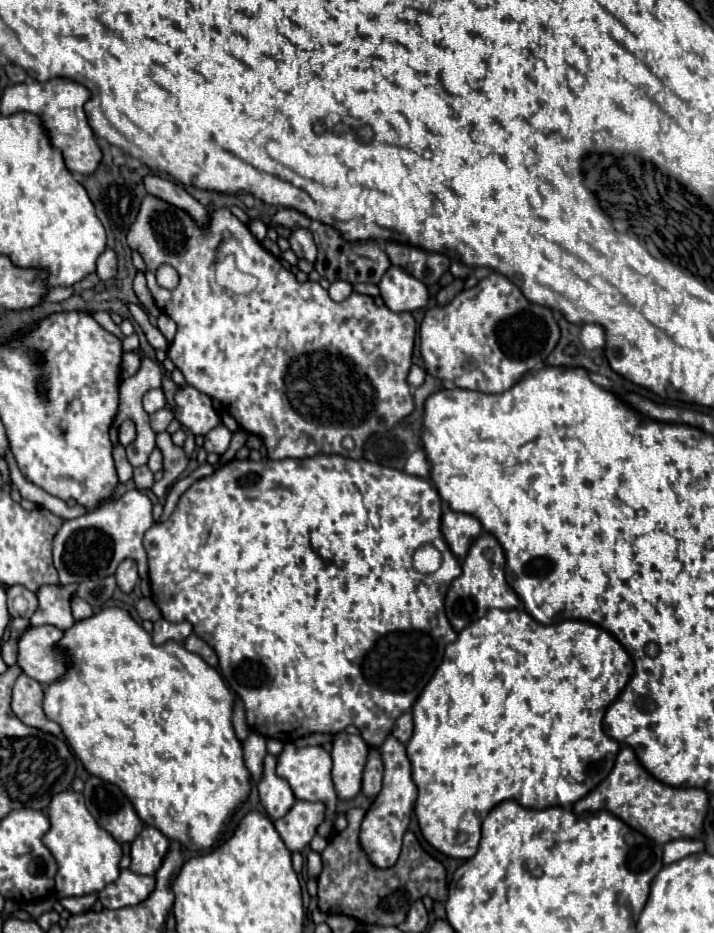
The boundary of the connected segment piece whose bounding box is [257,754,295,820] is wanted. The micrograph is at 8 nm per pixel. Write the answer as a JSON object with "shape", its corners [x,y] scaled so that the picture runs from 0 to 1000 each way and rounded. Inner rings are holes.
{"shape":[[[374,808],[371,819],[368,819],[368,832],[360,838],[366,862],[374,868],[374,872],[380,875],[380,879],[391,879],[413,862],[413,851],[410,851],[405,838],[396,836],[394,832],[388,832],[385,821],[388,821],[388,812]]]}

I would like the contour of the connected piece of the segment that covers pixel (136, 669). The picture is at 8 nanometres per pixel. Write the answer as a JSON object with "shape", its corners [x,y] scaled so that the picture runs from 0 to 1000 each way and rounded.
{"shape":[[[147,652],[147,654],[141,654],[139,658],[133,658],[133,660],[122,662],[122,665],[105,667],[97,675],[91,675],[91,682],[88,682],[88,686],[83,690],[88,695],[94,695],[94,699],[97,699],[97,703],[102,707],[102,714],[99,714],[99,718],[94,720],[94,725],[88,729],[74,731],[74,733],[69,733],[63,737],[60,761],[63,761],[66,770],[85,778],[91,791],[97,793],[97,800],[111,810],[119,825],[125,830],[136,832],[136,834],[144,834],[147,838],[155,838],[155,840],[167,842],[172,847],[172,851],[178,851],[178,855],[189,864],[195,877],[206,885],[223,887],[237,900],[248,900],[265,911],[293,911],[312,896],[312,892],[321,885],[321,879],[346,860],[346,855],[352,851],[352,830],[349,830],[349,825],[346,825],[346,821],[340,817],[338,793],[329,789],[329,782],[326,782],[326,776],[324,776],[326,744],[315,735],[310,722],[301,716],[296,716],[284,705],[265,699],[259,692],[254,692],[248,688],[231,688],[228,692],[217,692],[214,686],[211,686],[211,680],[206,680],[181,660],[181,656],[175,656],[169,652]]]}

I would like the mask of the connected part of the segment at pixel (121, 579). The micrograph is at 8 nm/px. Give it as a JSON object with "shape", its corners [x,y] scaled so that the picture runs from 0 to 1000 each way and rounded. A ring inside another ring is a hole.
{"shape":[[[172,600],[172,602],[167,605],[164,613],[161,613],[161,620],[164,620],[164,626],[167,626],[169,635],[181,637],[181,635],[183,635],[183,632],[189,630],[192,622],[195,622],[195,617],[192,617],[192,607],[189,607],[189,602],[186,602],[186,600]]]}

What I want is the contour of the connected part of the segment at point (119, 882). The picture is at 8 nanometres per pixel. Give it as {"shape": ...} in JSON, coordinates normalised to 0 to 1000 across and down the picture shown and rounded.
{"shape":[[[169,932],[169,939],[139,956],[139,965],[153,975],[167,975],[178,971],[192,971],[217,952],[217,939],[189,937],[183,932]]]}

